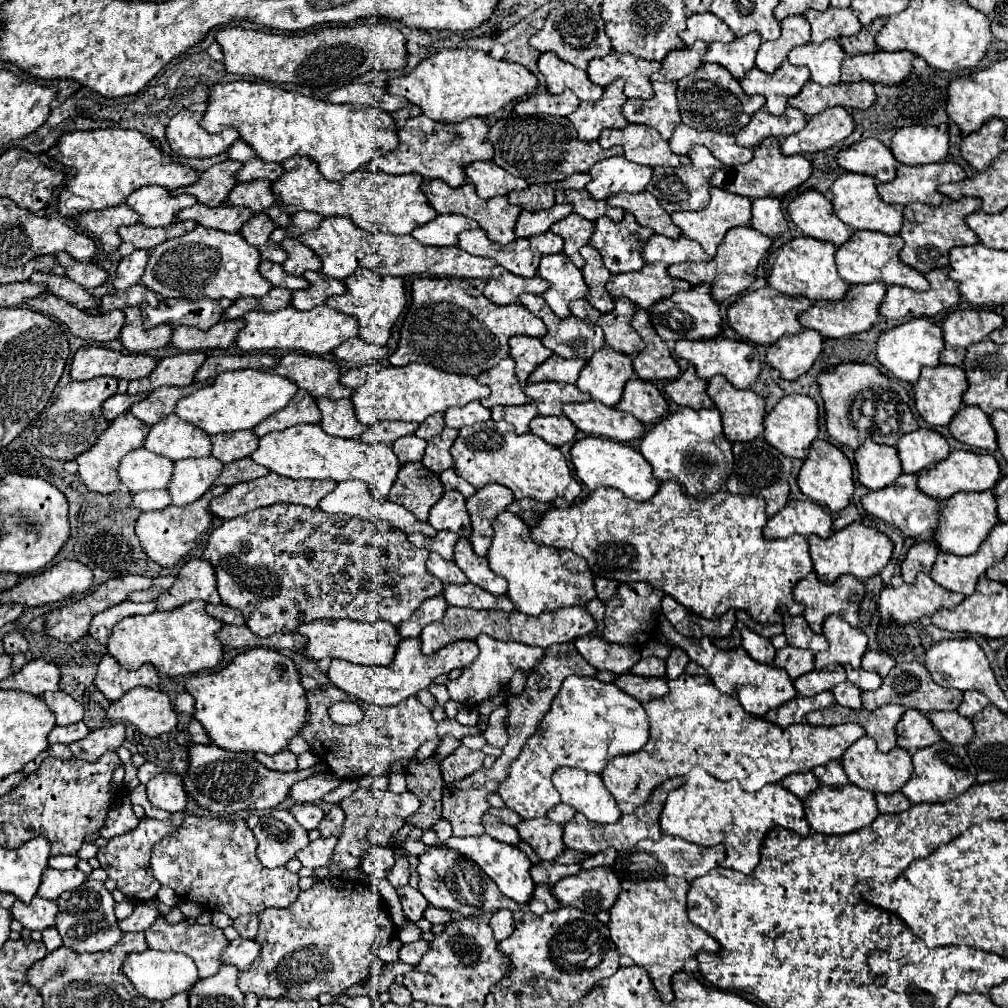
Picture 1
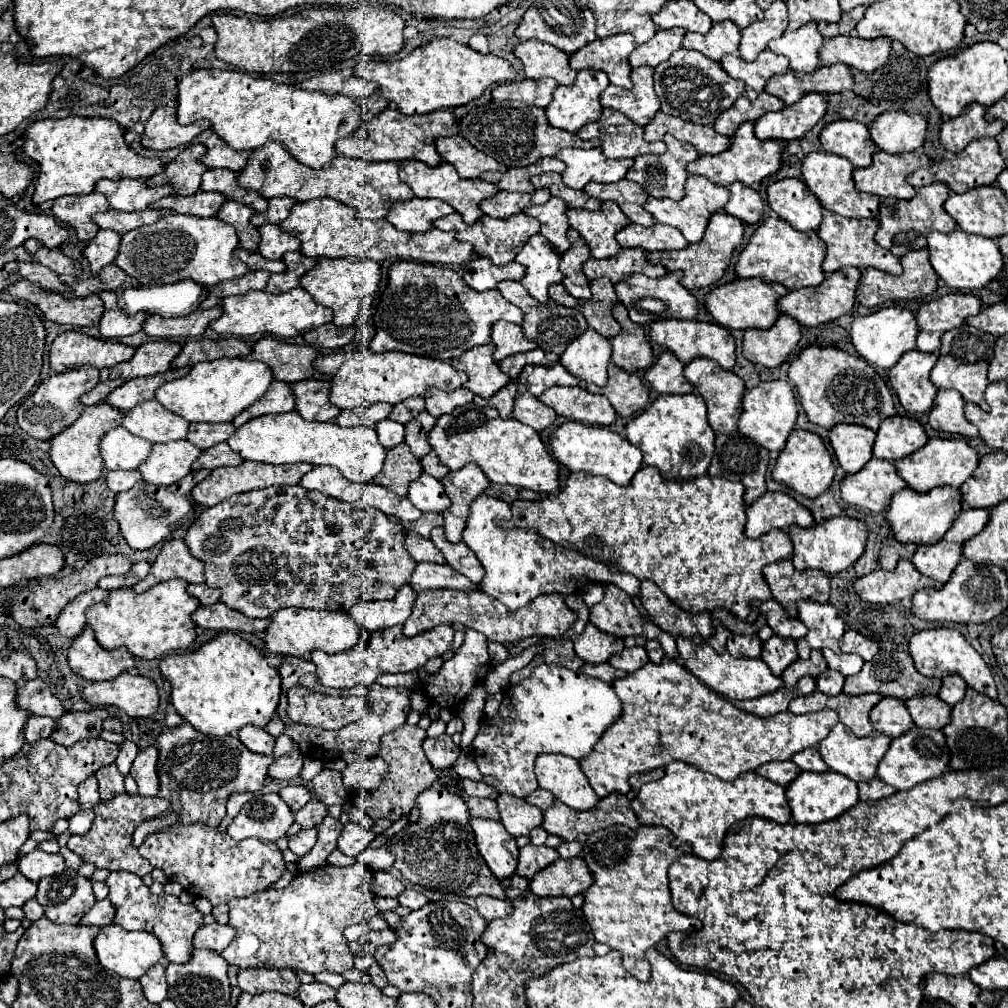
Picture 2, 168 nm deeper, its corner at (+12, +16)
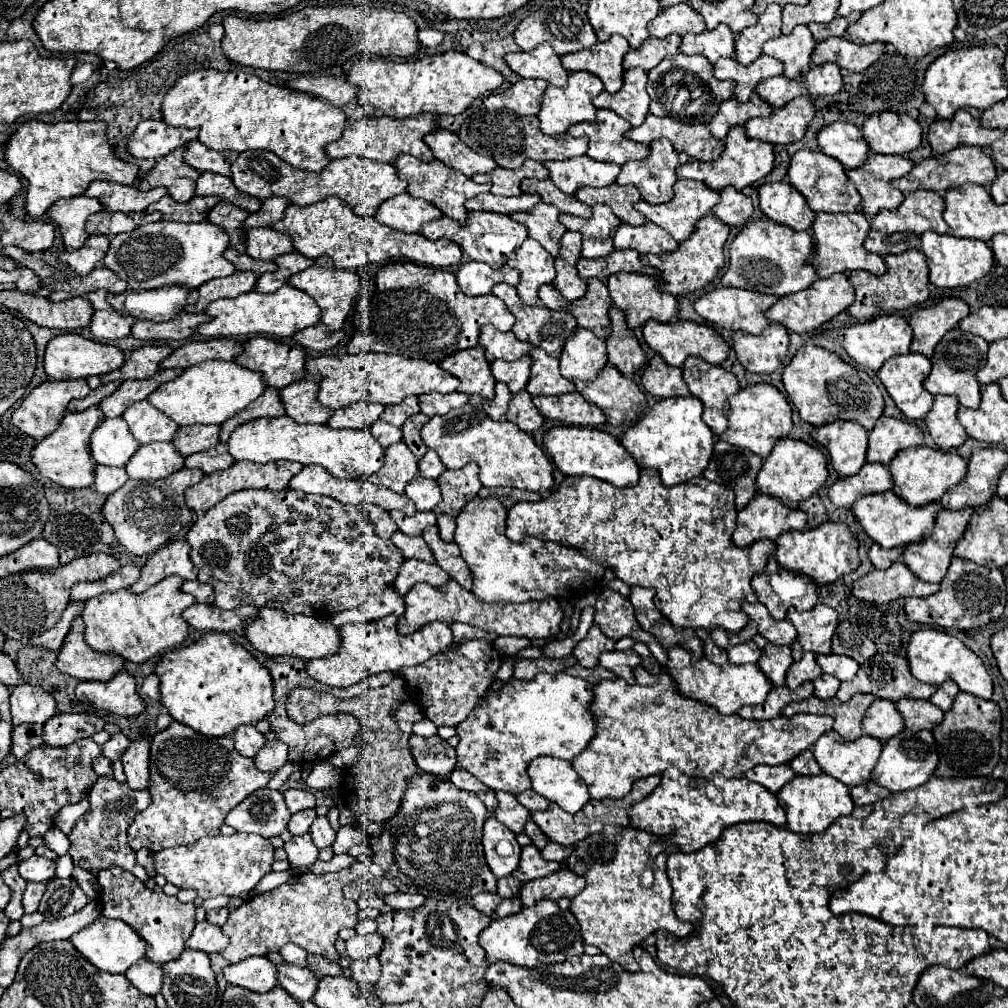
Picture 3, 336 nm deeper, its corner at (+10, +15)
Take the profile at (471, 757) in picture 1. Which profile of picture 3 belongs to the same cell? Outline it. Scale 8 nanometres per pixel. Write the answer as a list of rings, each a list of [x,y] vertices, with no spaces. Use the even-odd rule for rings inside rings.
[[[438,735],[432,737],[410,737],[410,749],[414,755],[416,765],[424,773],[436,773],[438,777],[448,777],[456,769],[456,749],[440,739]]]

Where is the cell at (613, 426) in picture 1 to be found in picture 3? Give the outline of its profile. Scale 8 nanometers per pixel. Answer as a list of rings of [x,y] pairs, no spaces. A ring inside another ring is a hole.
[[[578,391],[556,397],[532,397],[532,401],[546,419],[562,421],[566,425],[600,427],[606,423],[602,409],[584,401],[584,397],[580,397]]]

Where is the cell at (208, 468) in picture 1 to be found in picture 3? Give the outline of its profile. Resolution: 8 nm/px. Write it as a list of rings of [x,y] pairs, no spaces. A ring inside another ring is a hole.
[[[148,443],[142,445],[126,471],[130,479],[164,479],[184,467],[184,455],[172,443]]]

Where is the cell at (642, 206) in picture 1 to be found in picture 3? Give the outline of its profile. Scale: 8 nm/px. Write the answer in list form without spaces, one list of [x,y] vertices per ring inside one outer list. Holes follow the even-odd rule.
[[[608,185],[608,187],[600,187],[600,189],[594,189],[594,187],[582,187],[576,191],[576,197],[584,203],[588,203],[590,207],[592,205],[598,205],[598,203],[606,203],[612,207],[612,211],[624,221],[624,223],[630,223],[630,225],[644,225],[646,217],[634,209],[636,201],[640,201],[640,191],[634,187],[634,185]]]

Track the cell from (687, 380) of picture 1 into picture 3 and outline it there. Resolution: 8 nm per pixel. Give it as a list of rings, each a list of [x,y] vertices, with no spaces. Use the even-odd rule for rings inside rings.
[[[654,355],[648,363],[648,367],[644,369],[642,385],[648,393],[652,393],[654,397],[660,397],[660,399],[690,393],[682,379],[682,369],[670,367],[668,363],[664,363],[664,359],[660,355]]]

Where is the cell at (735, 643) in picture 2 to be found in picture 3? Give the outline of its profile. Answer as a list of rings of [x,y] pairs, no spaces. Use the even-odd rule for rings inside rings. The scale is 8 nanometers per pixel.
[[[748,641],[744,645],[736,645],[736,647],[726,649],[726,651],[728,651],[728,657],[730,657],[730,663],[736,663],[736,665],[758,663],[760,653],[762,653],[754,641]]]

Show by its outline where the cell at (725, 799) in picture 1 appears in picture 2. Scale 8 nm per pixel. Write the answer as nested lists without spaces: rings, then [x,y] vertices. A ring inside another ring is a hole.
[[[682,762],[668,764],[664,778],[644,784],[630,802],[630,808],[640,824],[668,828],[682,842],[688,842],[692,852],[704,860],[714,860],[720,856],[724,834],[738,820],[748,816],[762,816],[778,824],[792,820],[782,786],[762,780],[754,772],[744,772],[736,780],[724,782]]]

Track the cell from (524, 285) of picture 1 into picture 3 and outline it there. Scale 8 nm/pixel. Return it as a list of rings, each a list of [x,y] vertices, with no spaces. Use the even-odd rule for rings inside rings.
[[[464,263],[460,267],[460,271],[456,273],[458,285],[466,295],[488,295],[492,293],[492,287],[496,283],[508,283],[508,285],[516,285],[516,281],[520,279],[520,271],[512,269],[510,265],[502,265],[498,269],[486,265],[486,263]]]

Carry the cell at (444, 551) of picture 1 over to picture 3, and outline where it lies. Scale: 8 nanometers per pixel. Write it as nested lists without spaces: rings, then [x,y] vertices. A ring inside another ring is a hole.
[[[426,511],[426,513],[416,513],[414,517],[406,517],[404,513],[392,513],[390,515],[394,517],[398,529],[402,533],[408,533],[408,535],[422,535],[422,531],[430,525],[436,525],[436,515],[432,511]]]

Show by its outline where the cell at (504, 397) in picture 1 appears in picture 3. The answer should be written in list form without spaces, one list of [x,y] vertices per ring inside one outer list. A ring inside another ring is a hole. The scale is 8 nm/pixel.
[[[480,345],[448,355],[440,365],[462,381],[458,391],[468,395],[478,393],[484,399],[494,397],[496,379],[490,375],[490,363],[486,361],[484,349],[480,349]]]

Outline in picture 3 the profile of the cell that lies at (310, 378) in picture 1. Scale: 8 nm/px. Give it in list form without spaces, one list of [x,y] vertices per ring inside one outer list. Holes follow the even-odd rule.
[[[252,337],[244,353],[234,361],[246,369],[260,371],[266,385],[282,389],[306,377],[306,357],[302,347],[290,347],[268,337]]]

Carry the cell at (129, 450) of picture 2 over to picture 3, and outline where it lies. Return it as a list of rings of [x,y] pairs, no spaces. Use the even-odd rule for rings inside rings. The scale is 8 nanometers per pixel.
[[[104,419],[90,437],[90,453],[98,465],[124,467],[140,443],[132,437],[128,425],[118,419]]]

